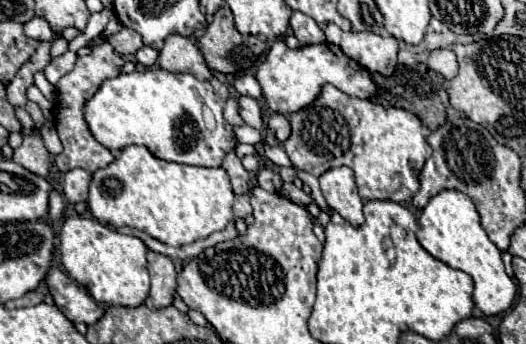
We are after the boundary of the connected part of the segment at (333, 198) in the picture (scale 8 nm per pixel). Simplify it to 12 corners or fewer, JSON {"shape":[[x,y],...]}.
{"shape":[[330,168],[320,180],[322,194],[352,226],[364,224],[354,172]]}

